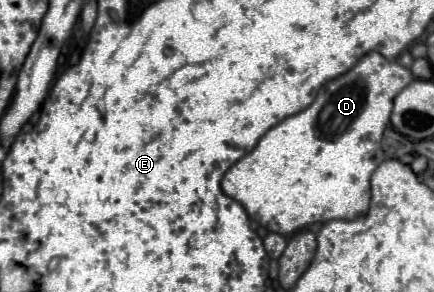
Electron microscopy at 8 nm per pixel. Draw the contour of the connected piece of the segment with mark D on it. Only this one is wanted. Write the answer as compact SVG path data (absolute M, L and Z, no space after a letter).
M378 52L366 54L366 56L364 56L354 68L350 68L346 74L342 74L342 76L330 80L328 84L324 84L324 88L318 92L316 100L314 100L306 110L302 110L302 112L298 112L296 116L290 116L290 118L282 120L278 126L270 128L270 130L260 138L258 146L256 146L250 154L246 154L242 160L238 160L238 162L224 174L224 178L222 178L222 192L224 192L226 196L234 198L236 202L240 202L240 204L244 206L246 214L248 214L252 220L256 220L260 226L264 226L264 228L270 230L270 232L282 234L282 236L288 236L286 232L296 232L296 230L300 230L300 228L304 228L304 226L310 226L310 224L316 224L316 222L318 222L318 224L324 224L324 222L330 222L330 220L354 220L354 218L366 214L368 208L370 208L370 176L372 176L372 172L376 170L376 166L384 162L384 152L382 152L380 142L382 142L382 134L384 134L384 130L386 130L386 126L388 126L388 122L390 122L390 116L394 105L394 96L396 96L404 86L408 86L412 80L414 80L414 78L412 78L412 72L410 72L408 68L400 66L398 62L386 60L386 58L384 58L382 54L378 54Z

